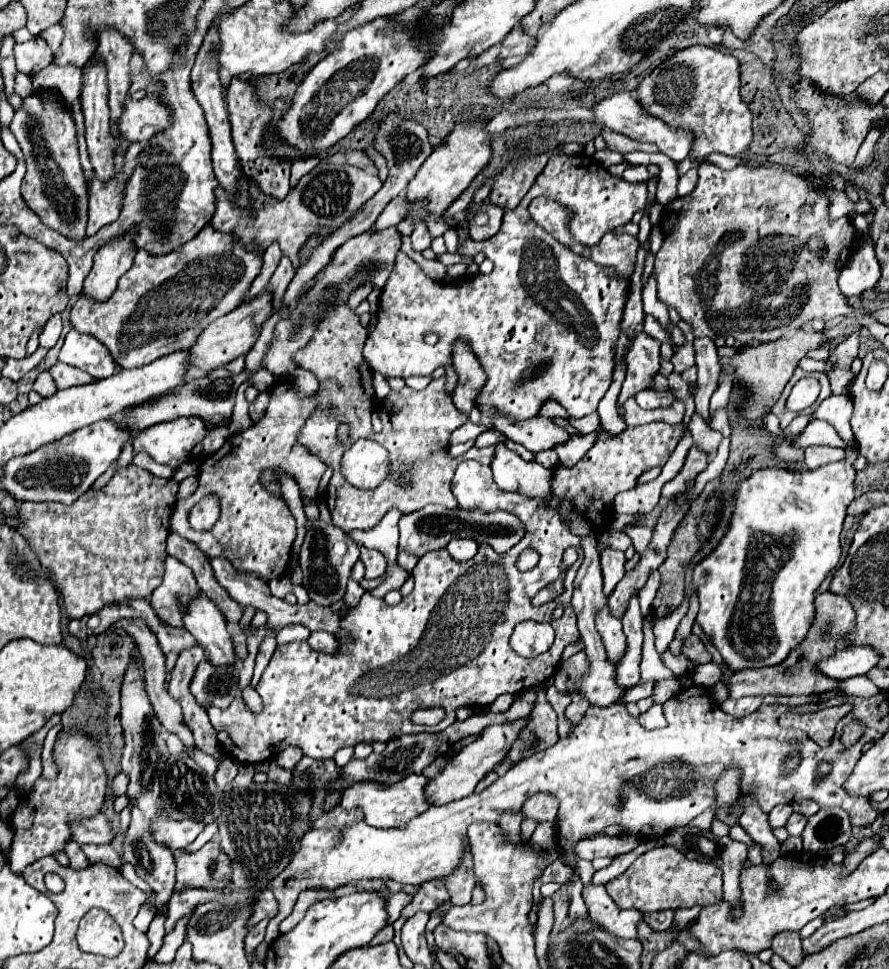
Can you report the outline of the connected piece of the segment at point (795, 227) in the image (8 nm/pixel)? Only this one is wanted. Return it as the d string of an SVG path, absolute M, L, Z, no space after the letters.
M702 161L698 165L698 183L696 183L694 191L686 197L676 197L674 201L670 201L664 207L660 227L664 233L664 243L662 243L660 251L656 253L656 261L654 261L654 279L658 281L658 299L662 303L666 303L668 307L674 307L680 313L680 317L694 327L696 337L710 337L710 339L734 337L736 343L758 343L758 341L764 343L764 341L776 341L782 335L804 327L804 323L808 323L810 319L826 321L826 319L850 313L846 297L840 293L836 279L838 279L840 269L846 265L846 261L858 247L860 235L854 231L852 221L848 217L842 217L842 219L830 223L828 221L828 197L818 195L812 189L812 185L804 183L804 179L796 177L790 171L782 171L776 167L750 169L746 165L738 165L730 171L726 171L710 161Z

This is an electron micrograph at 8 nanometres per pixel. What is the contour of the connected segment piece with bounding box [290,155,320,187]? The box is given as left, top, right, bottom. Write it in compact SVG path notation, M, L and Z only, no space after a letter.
M300 157L300 159L296 159L294 163L292 163L292 179L290 179L290 185L294 187L296 185L296 181L302 177L302 175L306 175L308 171L312 171L316 165L320 163L320 157Z

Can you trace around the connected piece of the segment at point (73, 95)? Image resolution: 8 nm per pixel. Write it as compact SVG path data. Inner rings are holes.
M50 63L44 71L40 71L32 77L34 91L40 91L44 87L56 87L62 93L62 97L66 101L66 107L68 107L76 125L80 162L85 181L89 184L92 179L93 168L85 140L84 115L82 115L82 105L80 105L80 81L82 81L82 71L78 67L56 65L56 63Z

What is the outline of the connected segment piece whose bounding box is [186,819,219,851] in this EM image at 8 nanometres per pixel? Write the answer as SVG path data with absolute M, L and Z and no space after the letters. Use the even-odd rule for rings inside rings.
M214 819L214 821L212 821L210 825L206 825L206 829L204 829L204 831L202 831L202 833L198 835L198 839L196 839L194 843L190 843L190 845L188 845L186 849L188 849L188 851L200 849L200 847L202 847L202 845L204 845L206 841L210 841L210 839L212 839L212 837L214 837L214 835L218 833L218 826L219 826L218 819Z

